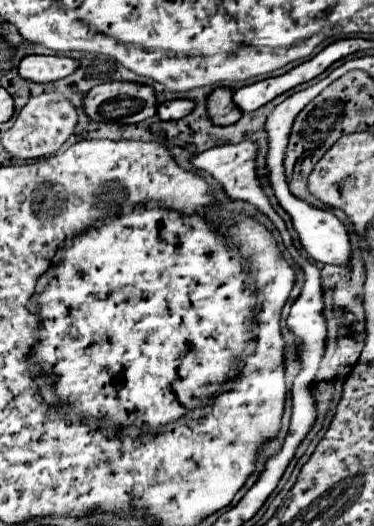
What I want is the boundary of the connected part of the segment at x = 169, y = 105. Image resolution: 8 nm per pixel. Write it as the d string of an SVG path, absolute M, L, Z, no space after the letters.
M171 100L171 102L163 102L157 106L157 116L161 120L179 120L183 116L187 116L193 110L193 102L191 100Z

